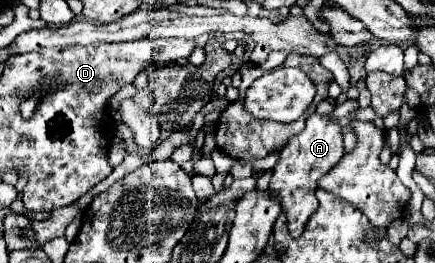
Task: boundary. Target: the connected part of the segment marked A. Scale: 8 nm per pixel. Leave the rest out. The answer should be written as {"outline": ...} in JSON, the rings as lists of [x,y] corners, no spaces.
{"outline":[[[345,100],[345,102],[337,104],[333,108],[333,112],[327,116],[321,116],[317,112],[311,114],[307,118],[305,130],[301,134],[297,134],[295,138],[291,138],[287,142],[287,146],[281,150],[279,162],[277,162],[277,166],[273,170],[273,178],[269,182],[269,190],[273,190],[279,196],[281,206],[287,212],[287,226],[289,226],[289,234],[293,238],[297,238],[303,232],[309,216],[315,214],[315,210],[317,210],[317,198],[315,198],[317,180],[321,176],[325,176],[333,166],[337,166],[341,162],[341,158],[345,156],[343,130],[341,130],[339,118],[353,112],[355,108],[359,108],[357,100]]]}

